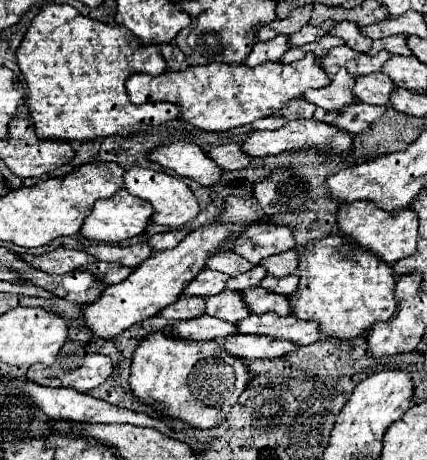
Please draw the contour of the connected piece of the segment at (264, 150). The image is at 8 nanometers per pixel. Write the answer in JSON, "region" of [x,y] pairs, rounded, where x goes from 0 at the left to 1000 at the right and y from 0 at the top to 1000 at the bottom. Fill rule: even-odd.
{"region":[[[712,257],[712,261],[679,261],[651,283],[590,287],[571,304],[567,326],[581,339],[637,339],[637,335],[656,335],[656,330],[698,326],[698,322],[712,322],[712,317],[745,317],[745,322],[759,322],[759,326],[768,326],[778,335],[801,335],[801,330],[820,330],[824,326],[824,296],[815,287],[801,287],[796,278],[773,274],[773,270],[745,265],[735,257]]]}

